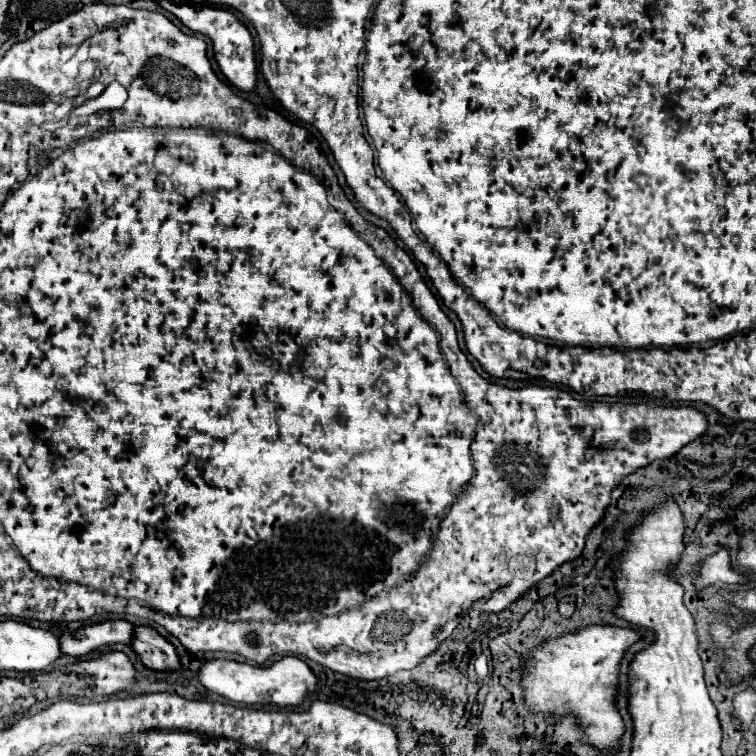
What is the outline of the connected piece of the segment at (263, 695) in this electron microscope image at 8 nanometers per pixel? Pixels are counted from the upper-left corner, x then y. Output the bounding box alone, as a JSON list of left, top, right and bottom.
[200,657,316,707]

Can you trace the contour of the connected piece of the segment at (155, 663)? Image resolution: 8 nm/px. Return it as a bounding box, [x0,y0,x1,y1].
[132,627,182,671]

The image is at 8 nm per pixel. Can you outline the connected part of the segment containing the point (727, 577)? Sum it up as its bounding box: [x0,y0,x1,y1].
[696,549,746,589]

